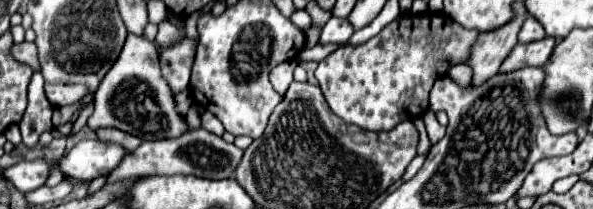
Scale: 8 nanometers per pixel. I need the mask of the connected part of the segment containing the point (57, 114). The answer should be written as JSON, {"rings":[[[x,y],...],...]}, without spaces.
{"rings":[[[93,92],[91,94],[85,94],[79,102],[75,102],[75,104],[71,104],[71,106],[63,106],[63,108],[57,108],[55,112],[53,112],[53,126],[61,126],[61,124],[67,124],[69,120],[71,120],[71,116],[79,110],[79,108],[83,108],[85,104],[89,104],[93,100]]]}

